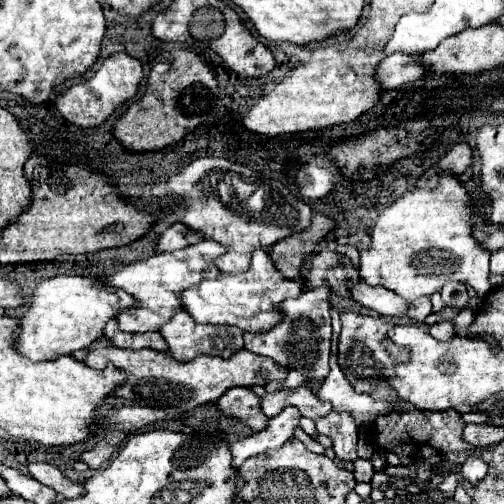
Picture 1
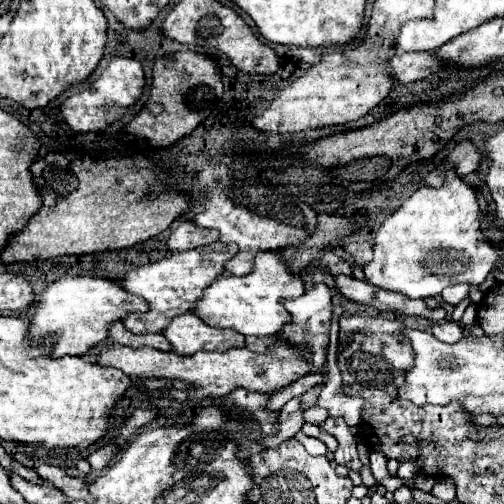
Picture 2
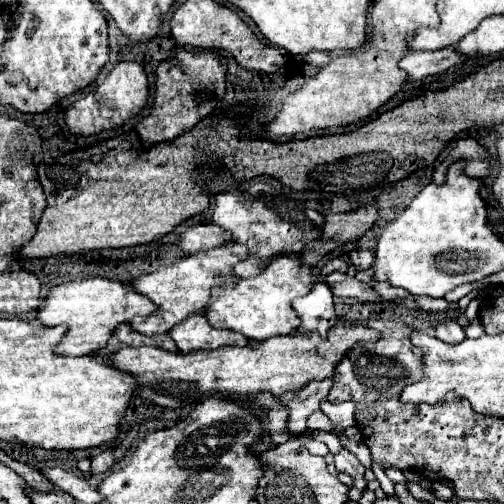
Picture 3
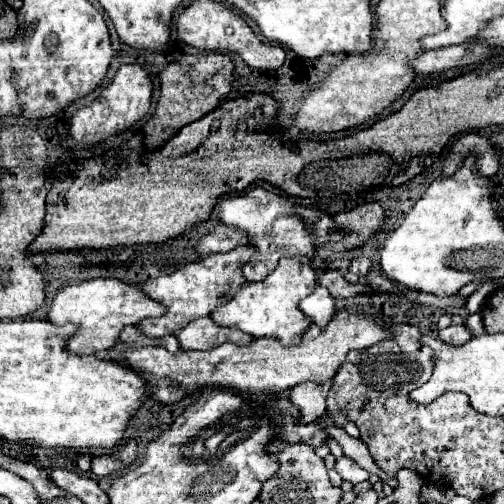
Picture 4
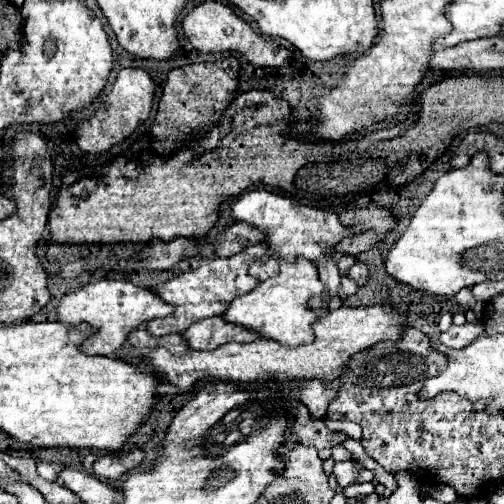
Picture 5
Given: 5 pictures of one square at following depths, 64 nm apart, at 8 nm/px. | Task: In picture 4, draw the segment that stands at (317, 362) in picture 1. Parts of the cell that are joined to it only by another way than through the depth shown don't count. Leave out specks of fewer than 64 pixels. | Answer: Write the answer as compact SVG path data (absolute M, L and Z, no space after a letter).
M318 286L310 296L300 300L298 308L304 312L304 316L312 324L316 324L320 328L324 328L334 318L334 314L336 314L334 298L330 296L328 288L324 288L324 286Z

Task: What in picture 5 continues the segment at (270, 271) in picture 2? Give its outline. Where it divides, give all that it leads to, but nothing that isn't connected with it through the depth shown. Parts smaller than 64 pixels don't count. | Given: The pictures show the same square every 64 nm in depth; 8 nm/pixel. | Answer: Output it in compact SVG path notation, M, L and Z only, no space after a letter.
M298 256L294 262L280 260L278 276L260 282L248 294L242 294L236 300L232 300L232 304L222 314L222 318L226 322L238 324L242 328L254 330L262 338L276 340L290 348L300 346L300 344L310 344L314 340L312 324L318 320L318 316L316 316L316 312L308 310L306 304L312 296L324 294L324 292L326 292L326 288L318 280L318 270L310 260L306 260L304 256Z

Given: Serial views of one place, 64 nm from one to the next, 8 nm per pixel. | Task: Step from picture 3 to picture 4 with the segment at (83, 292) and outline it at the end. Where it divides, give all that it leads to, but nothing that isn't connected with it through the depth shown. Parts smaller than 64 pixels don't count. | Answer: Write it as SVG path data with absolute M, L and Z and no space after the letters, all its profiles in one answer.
M94 278L94 280L84 280L80 284L72 284L58 290L46 320L56 326L62 326L66 322L76 324L78 330L74 336L68 338L66 348L72 354L82 356L82 354L96 354L112 348L124 326L136 324L142 318L158 318L164 312L166 308L162 304L154 302L140 288L132 284L126 284L114 278Z

